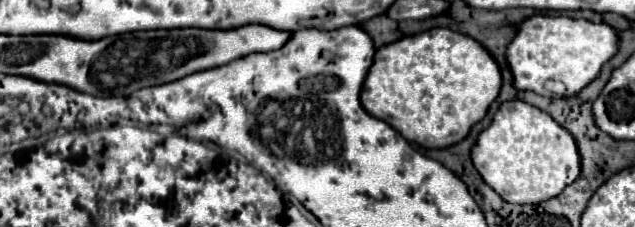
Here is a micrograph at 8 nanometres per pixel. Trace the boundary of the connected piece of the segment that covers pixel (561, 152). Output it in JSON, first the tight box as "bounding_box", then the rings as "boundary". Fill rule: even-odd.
{"bounding_box":[471,100,581,204],"boundary":[[[509,100],[499,106],[489,128],[485,128],[471,150],[471,160],[481,178],[507,202],[539,204],[563,192],[581,172],[579,150],[567,128],[557,124],[547,112]]]}

